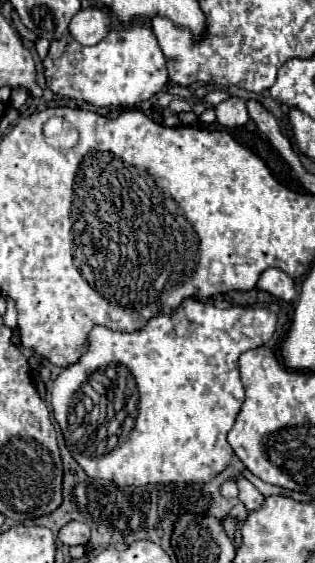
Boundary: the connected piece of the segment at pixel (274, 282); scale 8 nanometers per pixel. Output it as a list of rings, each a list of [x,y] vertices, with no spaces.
[[[269,268],[261,274],[257,286],[281,300],[287,300],[287,302],[293,302],[297,300],[297,292],[295,292],[295,284],[293,280],[283,272],[283,270],[277,270],[277,268]]]

